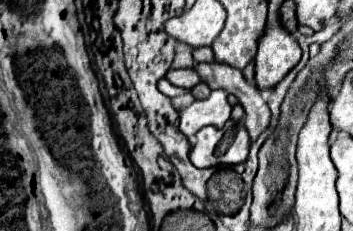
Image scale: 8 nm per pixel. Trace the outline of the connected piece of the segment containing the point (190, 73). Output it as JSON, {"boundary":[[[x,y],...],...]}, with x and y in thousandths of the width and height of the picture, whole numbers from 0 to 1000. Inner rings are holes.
{"boundary":[[[476,303],[470,346],[482,364],[527,381],[527,390],[544,390],[567,355],[567,338],[561,338],[561,320],[550,303]]]}

